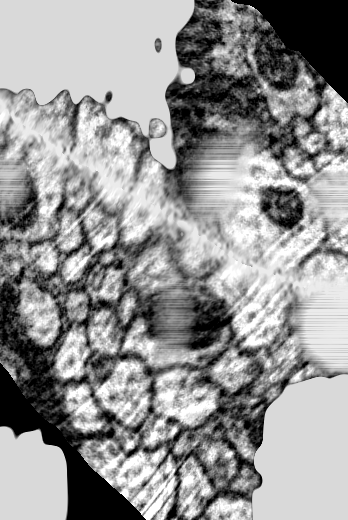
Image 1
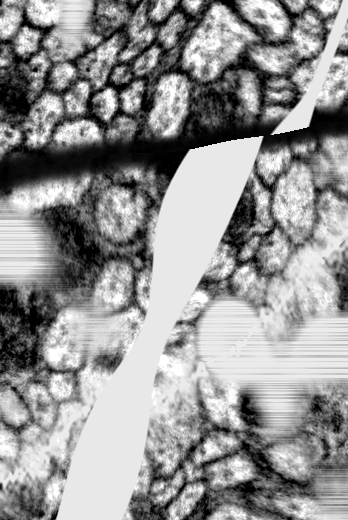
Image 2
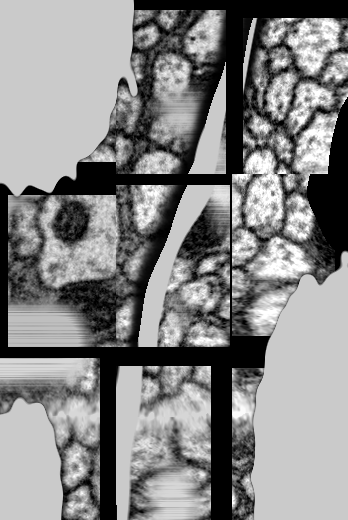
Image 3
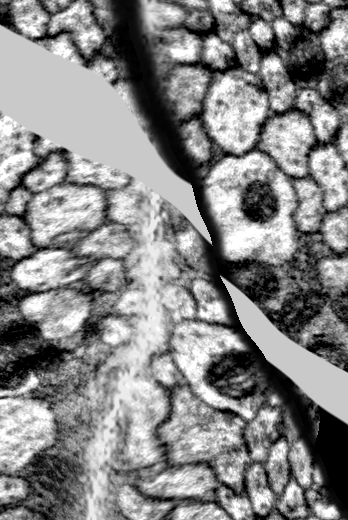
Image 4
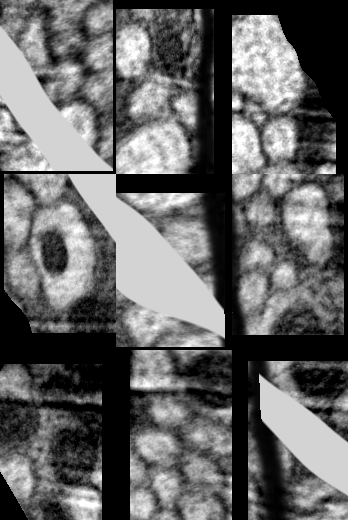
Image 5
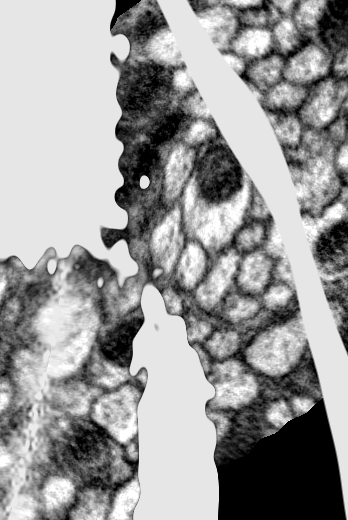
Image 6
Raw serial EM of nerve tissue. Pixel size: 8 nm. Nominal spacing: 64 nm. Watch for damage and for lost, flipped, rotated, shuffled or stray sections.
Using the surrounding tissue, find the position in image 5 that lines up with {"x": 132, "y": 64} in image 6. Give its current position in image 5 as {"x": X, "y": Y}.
{"x": 55, "y": 474}

